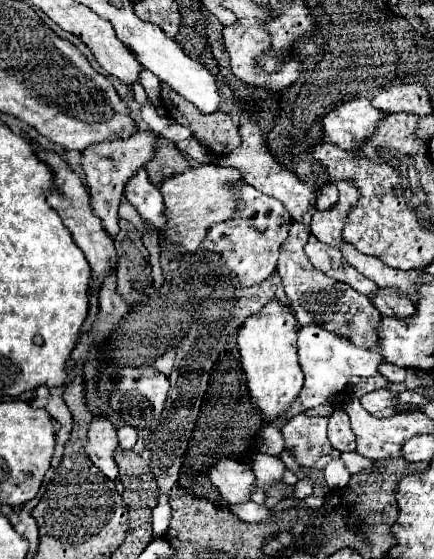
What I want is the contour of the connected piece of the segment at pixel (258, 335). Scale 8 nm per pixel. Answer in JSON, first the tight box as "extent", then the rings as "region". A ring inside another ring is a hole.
{"extent":[238,300,304,420],"region":[[[278,300],[268,302],[262,310],[248,316],[238,332],[240,360],[248,378],[250,396],[266,420],[278,418],[302,390],[304,374],[296,358],[296,338],[298,328],[294,312]]]}

